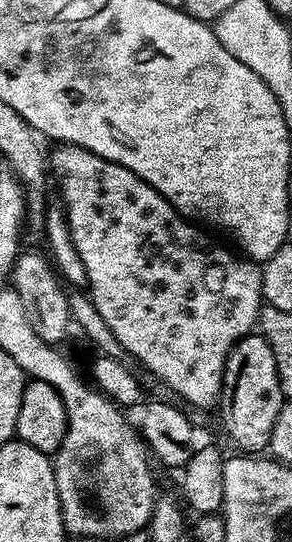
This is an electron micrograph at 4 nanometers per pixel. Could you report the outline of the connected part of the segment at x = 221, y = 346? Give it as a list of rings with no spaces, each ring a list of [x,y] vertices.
[[[59,144],[52,148],[55,149],[49,152],[49,172],[54,183],[55,180],[59,183],[59,196],[63,199],[61,207],[67,214],[67,225],[71,231],[73,246],[77,248],[81,262],[85,262],[89,297],[95,304],[96,310],[100,312],[109,329],[113,330],[117,341],[121,342],[121,346],[127,351],[128,357],[132,361],[140,360],[165,387],[172,388],[180,396],[178,399],[184,405],[192,404],[195,408],[214,409],[219,403],[219,392],[223,388],[223,371],[227,365],[227,356],[234,350],[238,340],[256,331],[259,322],[259,310],[264,305],[263,287],[261,286],[263,273],[260,265],[242,255],[234,256],[229,249],[222,248],[221,245],[214,244],[211,240],[206,240],[192,221],[180,216],[179,211],[162,194],[153,190],[153,186],[149,186],[141,178],[137,178],[137,174],[133,174],[125,166],[109,162],[81,146]]]

